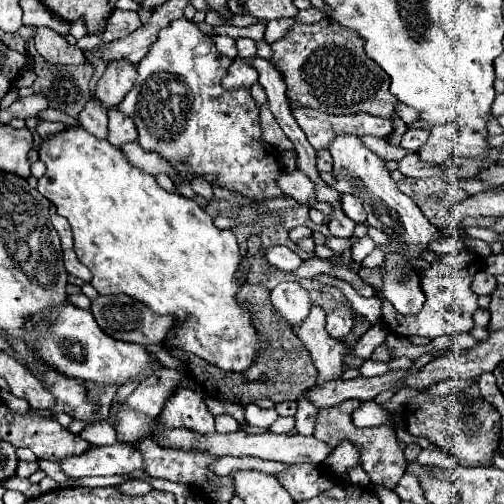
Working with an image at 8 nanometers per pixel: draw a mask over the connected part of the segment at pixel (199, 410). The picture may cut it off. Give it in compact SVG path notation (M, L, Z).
M178 386L170 398L166 400L160 416L158 426L164 430L186 428L196 434L214 434L214 416L208 412L204 400L186 386Z

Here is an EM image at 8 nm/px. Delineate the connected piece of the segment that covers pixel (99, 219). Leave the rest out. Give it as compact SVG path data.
M72 126L52 138L46 138L38 150L40 154L40 160L46 164L46 174L38 180L38 192L42 196L46 196L56 208L58 208L58 214L64 216L70 226L72 226L72 234L74 234L74 252L78 256L78 260L92 272L92 286L98 290L98 294L126 294L138 302L142 302L144 306L148 306L154 314L172 314L174 316L174 326L172 330L168 332L168 338L164 342L164 348L174 354L176 350L180 352L190 352L202 360L206 360L208 364L224 370L224 372L246 372L254 362L256 358L266 350L266 340L264 336L254 328L252 324L252 316L250 316L250 310L244 308L242 304L238 304L236 300L236 294L238 290L246 284L246 280L238 278L238 272L242 270L242 262L244 262L244 256L240 252L240 246L236 242L236 236L232 230L220 230L214 226L214 220L212 216L208 216L198 204L194 204L190 198L184 198L182 194L178 192L166 192L164 188L160 188L154 180L154 176L138 170L136 166L132 166L124 154L116 148L116 146L110 146L108 140L94 140L94 136L90 136L86 130L78 128L78 126Z

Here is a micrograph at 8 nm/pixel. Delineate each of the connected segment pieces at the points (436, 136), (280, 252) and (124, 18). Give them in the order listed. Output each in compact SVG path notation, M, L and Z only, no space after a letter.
M442 124L434 128L428 136L428 142L418 150L420 160L430 166L442 166L452 154L450 148L454 148L454 136L456 136L454 124Z
M272 246L266 252L266 258L270 264L274 264L276 268L282 268L286 272L294 272L296 268L300 268L304 264L304 260L286 246Z
M114 10L108 24L106 24L106 32L102 34L104 42L112 42L116 38L124 38L128 34L132 34L134 30L138 30L142 26L138 12L126 12L126 10Z

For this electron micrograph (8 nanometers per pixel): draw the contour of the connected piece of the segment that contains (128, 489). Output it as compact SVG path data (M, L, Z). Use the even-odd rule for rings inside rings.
M132 478L132 480L126 480L126 482L118 484L118 486L116 486L116 490L118 490L118 492L122 492L122 494L142 496L142 494L150 492L150 490L152 490L152 486L150 486L148 482L144 482L144 480L136 480L136 478Z

